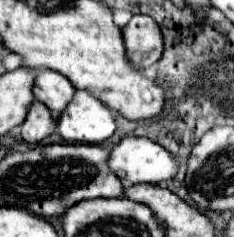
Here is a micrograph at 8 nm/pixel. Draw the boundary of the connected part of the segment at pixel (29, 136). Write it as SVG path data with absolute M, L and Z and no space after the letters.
M35 99L33 107L29 107L29 115L25 117L25 123L21 123L21 137L29 145L37 145L55 131L55 125L57 121L53 119L51 111L41 101Z

